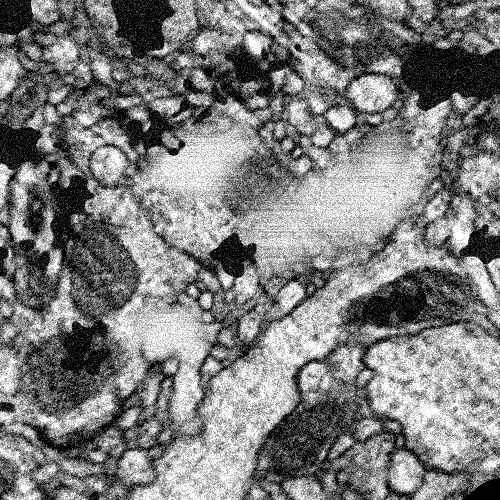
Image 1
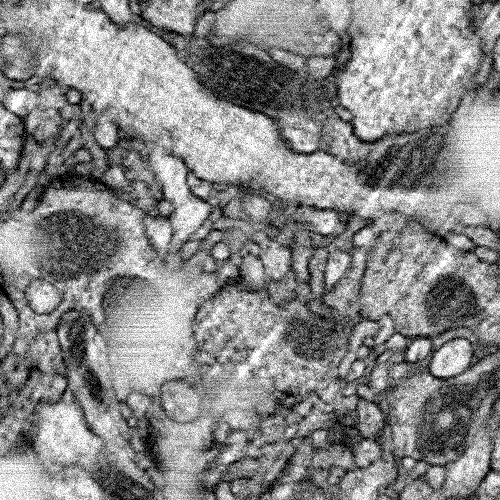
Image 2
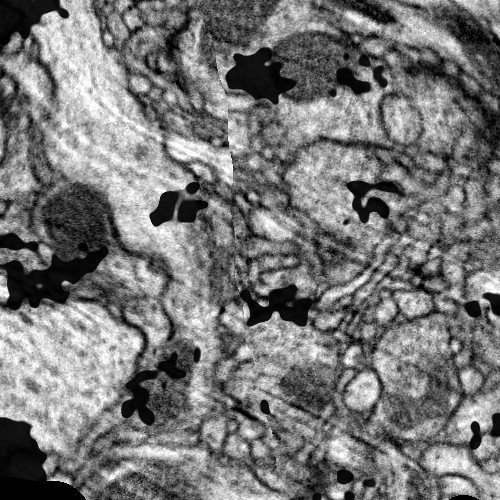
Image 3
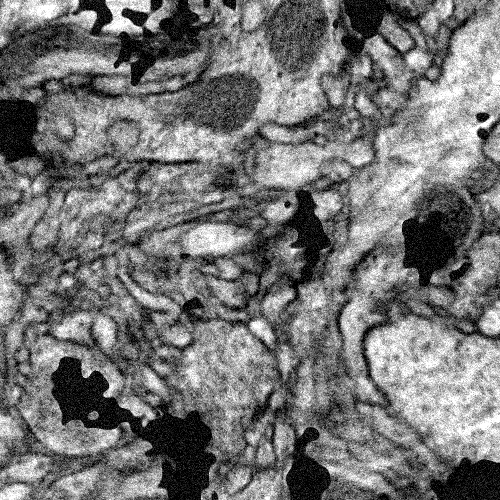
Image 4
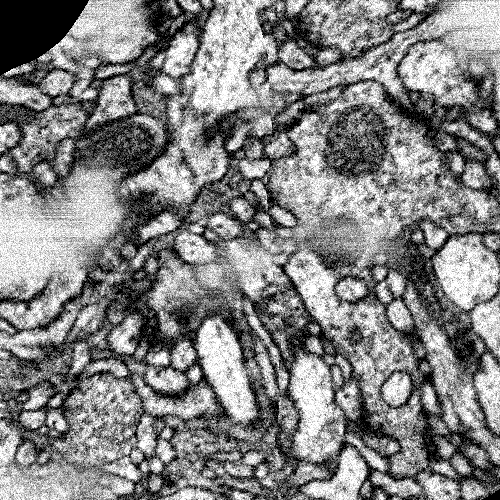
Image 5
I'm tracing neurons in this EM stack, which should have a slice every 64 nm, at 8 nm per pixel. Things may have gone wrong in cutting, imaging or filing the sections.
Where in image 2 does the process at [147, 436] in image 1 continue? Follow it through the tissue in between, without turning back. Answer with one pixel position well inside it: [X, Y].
[134, 162]

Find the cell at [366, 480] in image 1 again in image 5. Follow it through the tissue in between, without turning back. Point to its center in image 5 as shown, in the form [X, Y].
[54, 125]

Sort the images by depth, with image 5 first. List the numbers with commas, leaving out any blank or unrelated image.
5, 4, 3, 2, 1

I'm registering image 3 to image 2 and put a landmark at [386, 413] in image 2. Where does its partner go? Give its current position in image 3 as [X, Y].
[407, 320]

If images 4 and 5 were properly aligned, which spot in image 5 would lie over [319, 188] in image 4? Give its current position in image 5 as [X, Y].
[209, 244]

